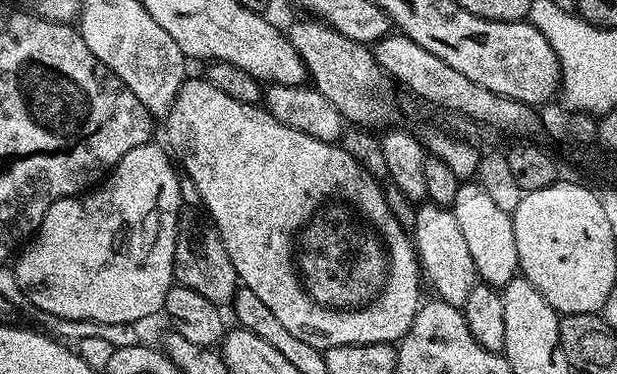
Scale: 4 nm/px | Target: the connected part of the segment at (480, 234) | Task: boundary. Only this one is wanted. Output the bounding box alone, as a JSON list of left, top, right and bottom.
[451,180,519,288]

